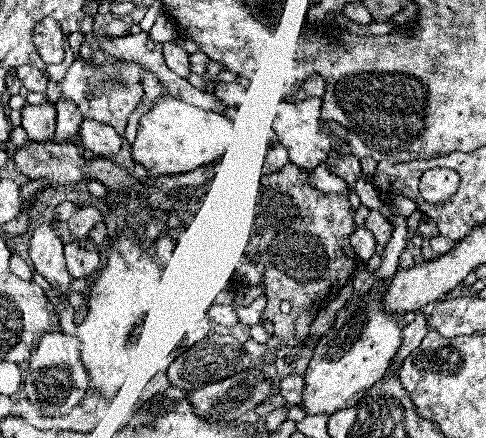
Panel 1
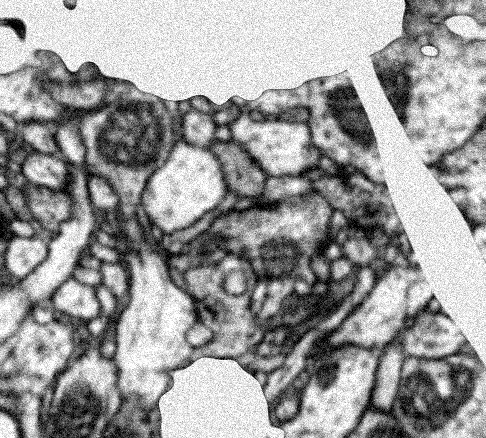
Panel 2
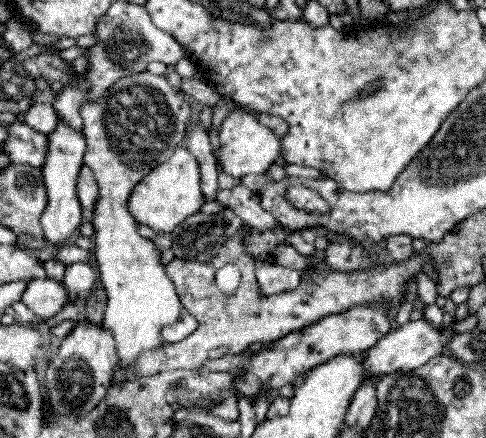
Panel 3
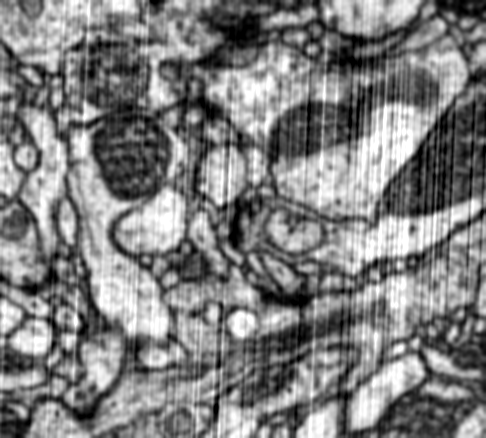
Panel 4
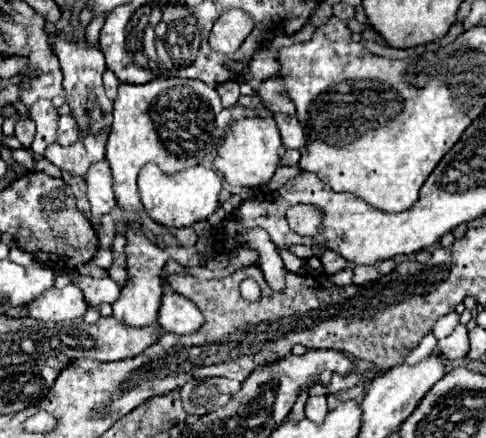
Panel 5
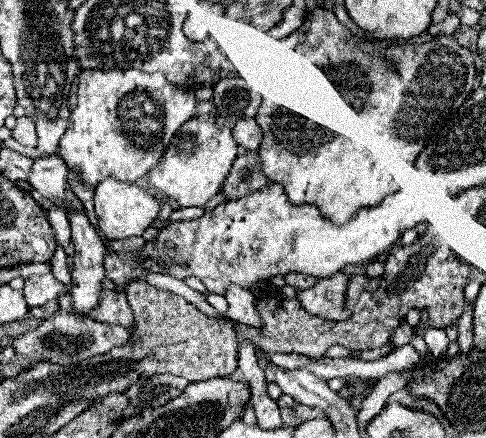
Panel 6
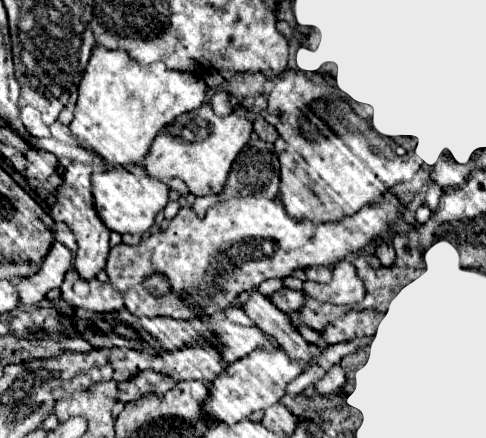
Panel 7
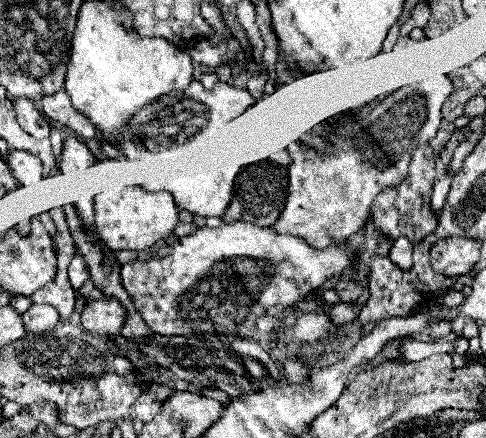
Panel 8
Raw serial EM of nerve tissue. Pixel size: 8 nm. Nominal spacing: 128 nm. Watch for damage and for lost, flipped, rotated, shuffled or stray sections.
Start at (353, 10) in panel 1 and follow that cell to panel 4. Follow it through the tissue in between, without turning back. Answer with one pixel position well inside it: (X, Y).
(298, 38)

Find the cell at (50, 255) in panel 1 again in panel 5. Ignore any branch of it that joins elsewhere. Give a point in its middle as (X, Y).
(57, 305)

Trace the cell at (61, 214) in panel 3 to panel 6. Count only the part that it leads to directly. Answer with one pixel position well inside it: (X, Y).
(34, 27)

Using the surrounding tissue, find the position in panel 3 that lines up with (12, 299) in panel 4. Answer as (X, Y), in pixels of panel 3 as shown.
(14, 257)

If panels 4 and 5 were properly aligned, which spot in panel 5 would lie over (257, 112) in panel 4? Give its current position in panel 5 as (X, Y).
(303, 89)

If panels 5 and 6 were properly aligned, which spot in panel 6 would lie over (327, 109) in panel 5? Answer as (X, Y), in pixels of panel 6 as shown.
(284, 118)

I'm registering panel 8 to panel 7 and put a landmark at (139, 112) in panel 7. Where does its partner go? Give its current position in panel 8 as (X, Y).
(131, 97)

